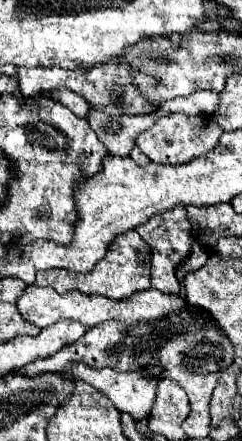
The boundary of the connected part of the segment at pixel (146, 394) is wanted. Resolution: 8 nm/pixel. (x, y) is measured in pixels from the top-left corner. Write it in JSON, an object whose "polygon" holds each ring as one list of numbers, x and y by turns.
{"polygon":[[82,362,73,364,71,369,74,378,92,384,96,390,106,394,120,412,128,412,134,420,142,420,150,414,158,378,150,378,146,370,138,372,116,372,108,368,94,370]]}

